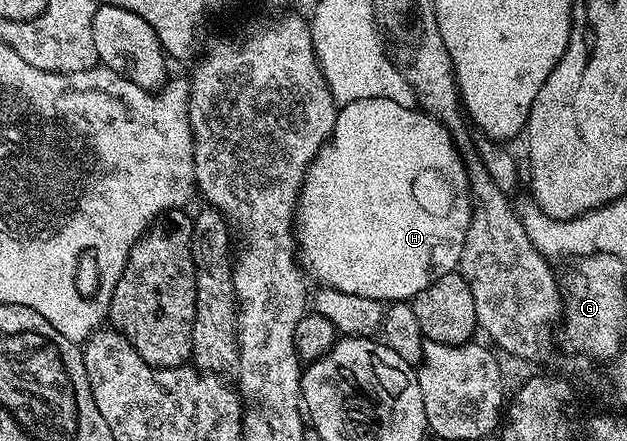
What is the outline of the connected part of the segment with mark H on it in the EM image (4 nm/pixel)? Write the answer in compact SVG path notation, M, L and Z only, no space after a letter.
M367 97L344 104L337 112L337 120L329 139L319 149L317 156L305 174L301 186L301 196L297 198L295 216L295 246L299 252L299 262L310 276L314 275L318 284L334 287L343 293L355 293L357 297L371 297L382 301L411 301L434 279L454 274L458 270L463 253L463 241L467 237L467 225L471 221L473 200L469 198L469 171L449 130L435 121L425 111L413 105L406 105L387 97Z

